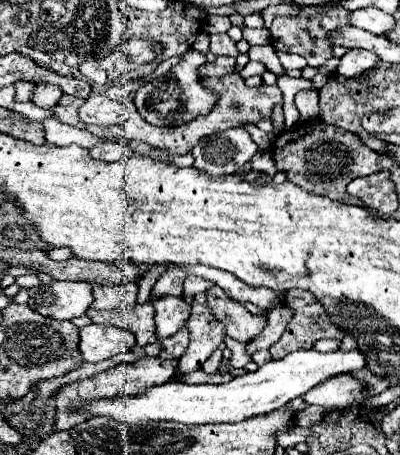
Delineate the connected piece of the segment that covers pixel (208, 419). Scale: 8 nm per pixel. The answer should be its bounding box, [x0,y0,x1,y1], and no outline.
[80,349,366,425]

